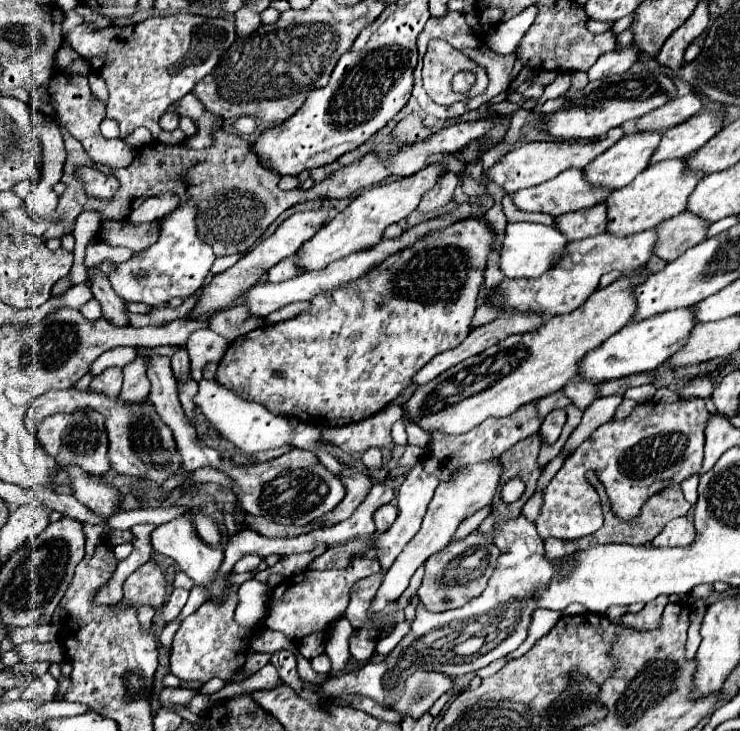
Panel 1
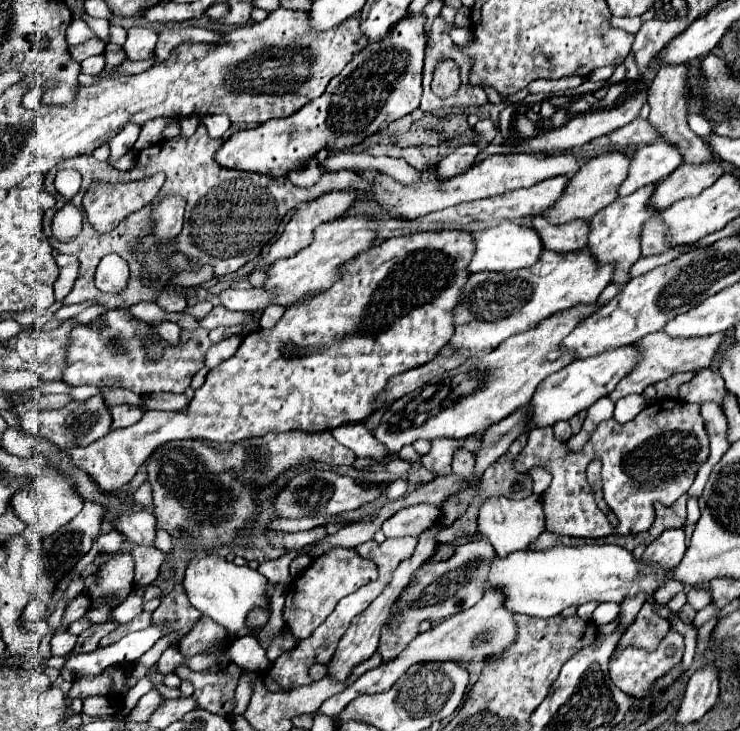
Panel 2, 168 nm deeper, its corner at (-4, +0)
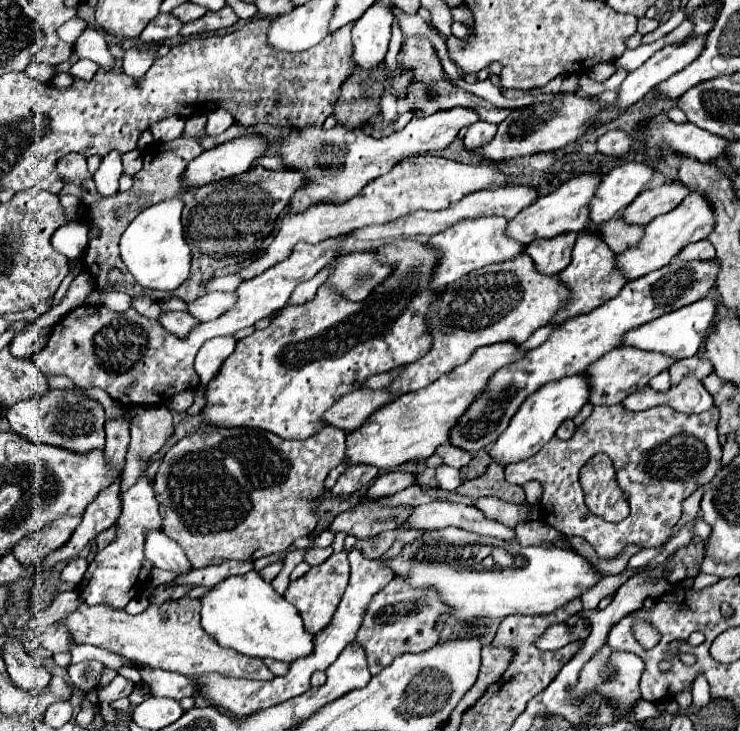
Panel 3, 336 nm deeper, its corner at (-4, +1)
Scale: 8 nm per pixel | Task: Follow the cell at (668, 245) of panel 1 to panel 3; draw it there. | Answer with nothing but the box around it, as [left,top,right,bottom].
[597,216,643,254]

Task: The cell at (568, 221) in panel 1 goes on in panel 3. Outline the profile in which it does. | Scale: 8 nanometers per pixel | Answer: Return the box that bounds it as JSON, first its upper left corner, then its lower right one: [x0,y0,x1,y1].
[527,232,577,274]

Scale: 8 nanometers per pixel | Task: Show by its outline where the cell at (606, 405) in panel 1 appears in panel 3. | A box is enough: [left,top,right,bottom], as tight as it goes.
[587,346,679,404]

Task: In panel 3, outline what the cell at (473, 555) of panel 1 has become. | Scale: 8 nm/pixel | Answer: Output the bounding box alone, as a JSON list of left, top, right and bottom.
[355,580,449,674]

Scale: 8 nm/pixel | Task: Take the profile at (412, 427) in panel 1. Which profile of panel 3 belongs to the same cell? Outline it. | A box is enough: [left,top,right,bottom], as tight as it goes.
[435,464,461,492]

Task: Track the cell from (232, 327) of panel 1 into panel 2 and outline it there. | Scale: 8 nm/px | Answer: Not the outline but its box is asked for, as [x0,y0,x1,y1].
[183,301,213,319]

